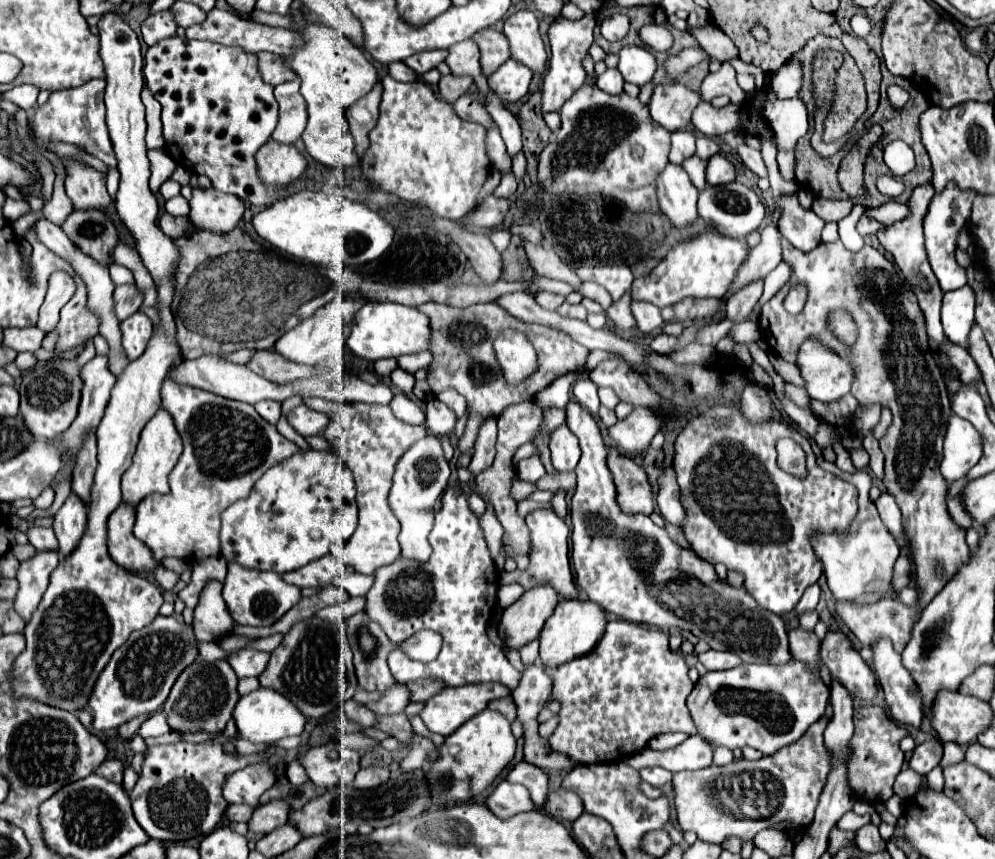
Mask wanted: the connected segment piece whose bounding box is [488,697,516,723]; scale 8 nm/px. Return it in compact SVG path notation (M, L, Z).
M504 697L500 701L492 701L492 705L488 705L492 711L502 713L504 717L508 717L508 721L512 723L516 719L516 705L512 703L512 697Z

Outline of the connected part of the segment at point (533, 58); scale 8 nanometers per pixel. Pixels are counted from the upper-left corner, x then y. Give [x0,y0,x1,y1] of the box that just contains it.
[504,10,546,75]

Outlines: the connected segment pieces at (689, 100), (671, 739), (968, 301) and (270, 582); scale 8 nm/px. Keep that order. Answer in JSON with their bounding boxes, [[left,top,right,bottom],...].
[[648,83,700,133],[648,733,688,749],[942,287,974,349],[222,563,300,627]]

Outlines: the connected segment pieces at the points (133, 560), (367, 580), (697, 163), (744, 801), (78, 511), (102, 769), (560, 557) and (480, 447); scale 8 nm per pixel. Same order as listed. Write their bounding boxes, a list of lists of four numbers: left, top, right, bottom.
[[108,505,158,573],[334,571,374,597],[682,157,706,191],[674,717,830,843],[54,493,86,557],[96,759,124,783],[500,511,578,599],[468,419,496,475]]

